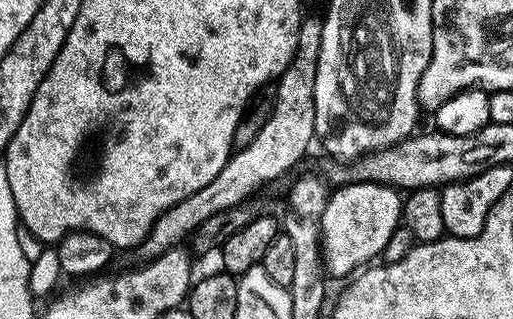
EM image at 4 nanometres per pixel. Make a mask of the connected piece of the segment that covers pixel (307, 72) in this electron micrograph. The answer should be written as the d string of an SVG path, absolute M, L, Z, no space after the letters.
M304 16L297 35L297 51L289 67L285 67L285 71L274 82L275 106L265 127L257 131L257 139L253 139L249 147L232 152L231 158L225 163L225 167L221 167L213 183L205 183L201 191L193 191L189 199L181 199L181 203L169 207L169 211L165 211L155 220L147 238L137 246L140 262L156 261L165 251L180 248L201 227L201 223L205 223L205 219L217 215L217 211L244 204L250 198L247 197L250 193L257 192L262 184L265 185L282 173L289 172L306 155L311 141L313 145L316 140L315 84L322 34L322 20L318 16Z

